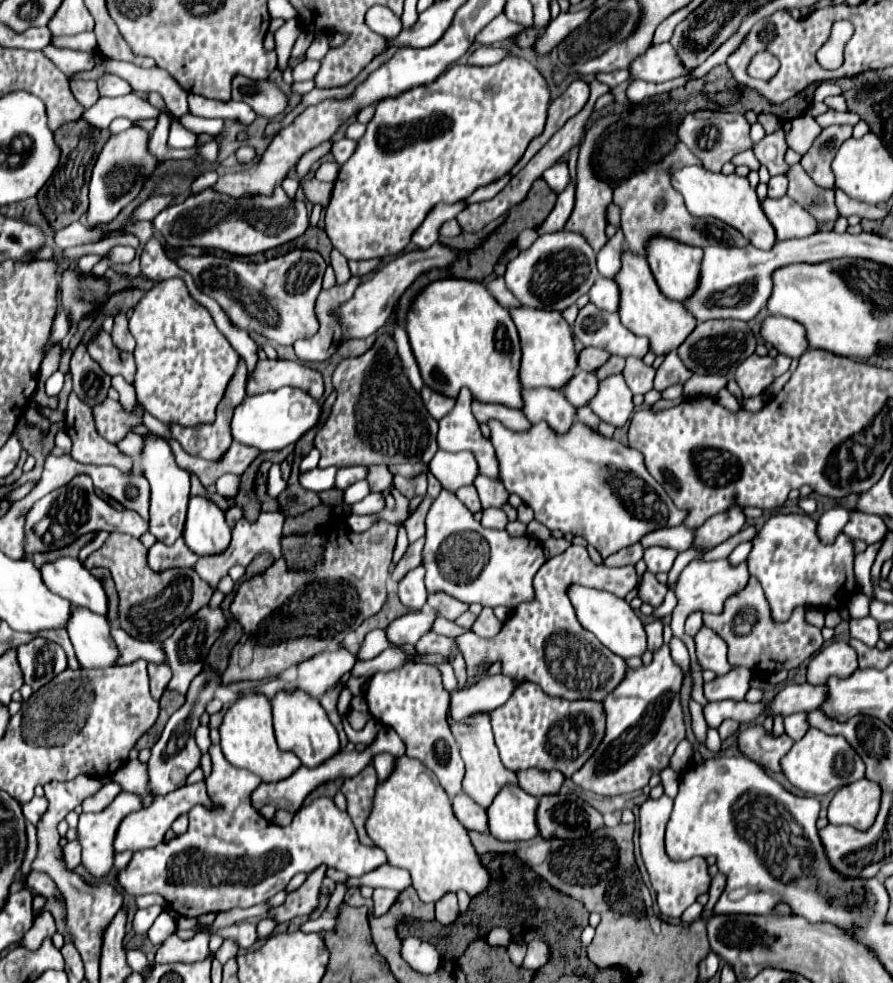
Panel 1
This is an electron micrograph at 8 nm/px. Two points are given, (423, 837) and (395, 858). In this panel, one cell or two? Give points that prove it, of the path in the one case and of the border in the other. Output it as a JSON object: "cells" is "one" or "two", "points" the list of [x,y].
{"cells":"one","points":[[408,846]]}

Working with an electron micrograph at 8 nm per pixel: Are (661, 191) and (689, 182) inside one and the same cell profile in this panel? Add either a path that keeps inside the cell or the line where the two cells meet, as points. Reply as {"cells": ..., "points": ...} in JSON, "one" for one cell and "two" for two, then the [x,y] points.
{"cells":"two","points":[[702,165],[689,165],[673,171],[671,173],[672,186],[681,193],[691,215],[702,218],[714,217],[726,223]]}

